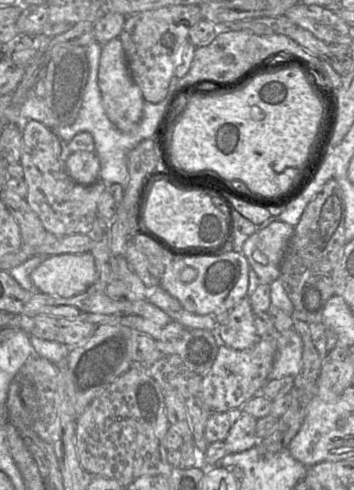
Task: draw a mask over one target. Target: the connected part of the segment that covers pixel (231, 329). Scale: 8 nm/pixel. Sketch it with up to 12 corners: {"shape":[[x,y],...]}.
{"shape":[[250,296],[230,310],[218,327],[221,344],[247,349],[260,339]]}

